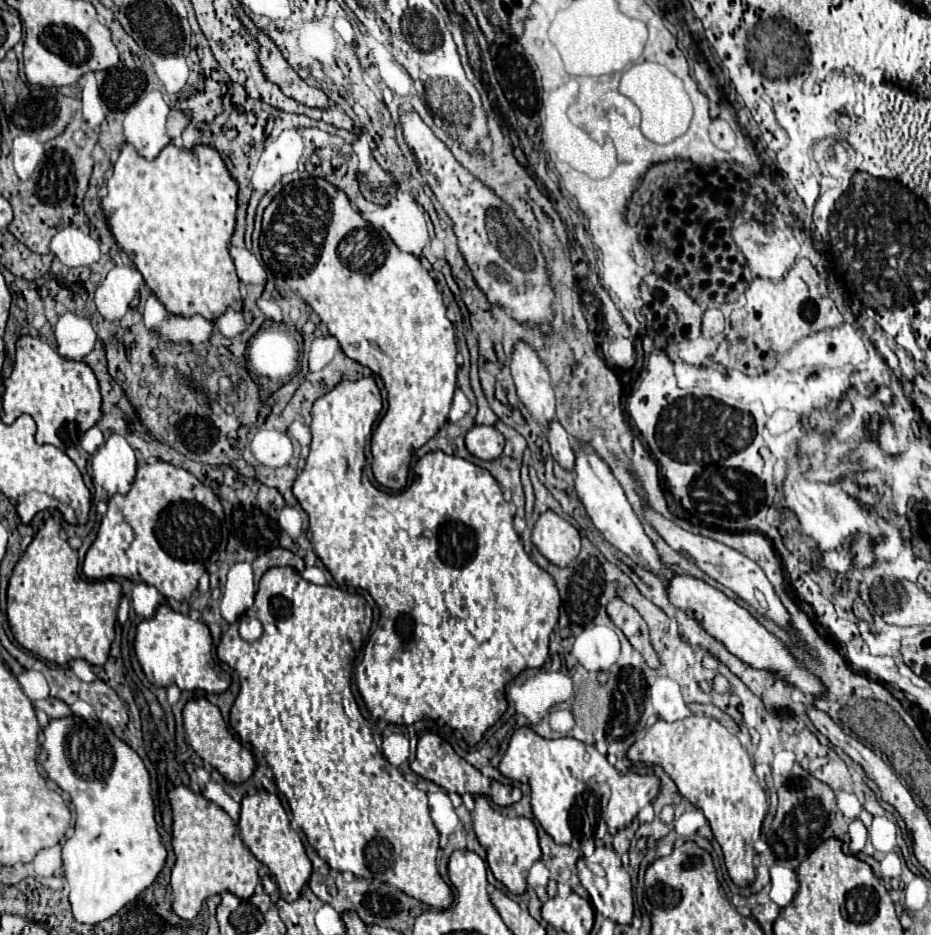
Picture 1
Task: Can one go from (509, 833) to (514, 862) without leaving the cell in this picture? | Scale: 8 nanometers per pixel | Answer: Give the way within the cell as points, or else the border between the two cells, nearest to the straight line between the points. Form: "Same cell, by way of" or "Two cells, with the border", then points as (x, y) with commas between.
Same cell, by way of (508, 857)

